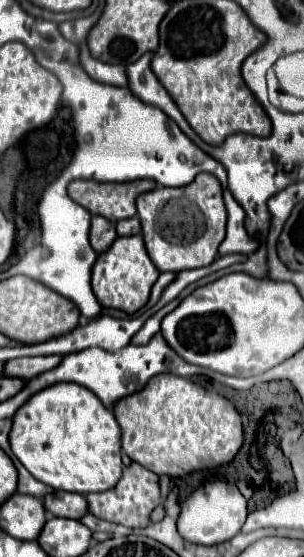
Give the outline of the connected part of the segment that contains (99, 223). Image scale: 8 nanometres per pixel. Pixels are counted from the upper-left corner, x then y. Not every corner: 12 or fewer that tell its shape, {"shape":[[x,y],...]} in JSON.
{"shape":[[92,216],[90,244],[96,254],[116,240],[116,228],[102,216]]}

